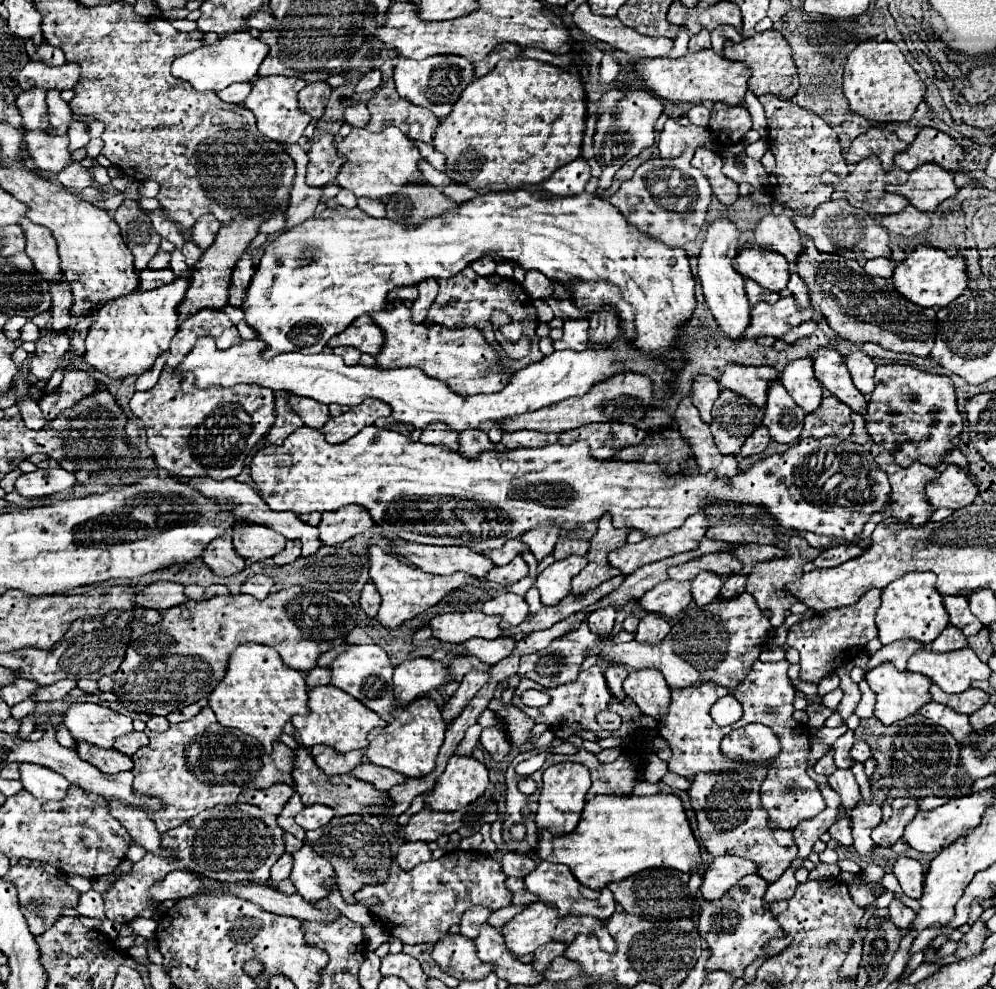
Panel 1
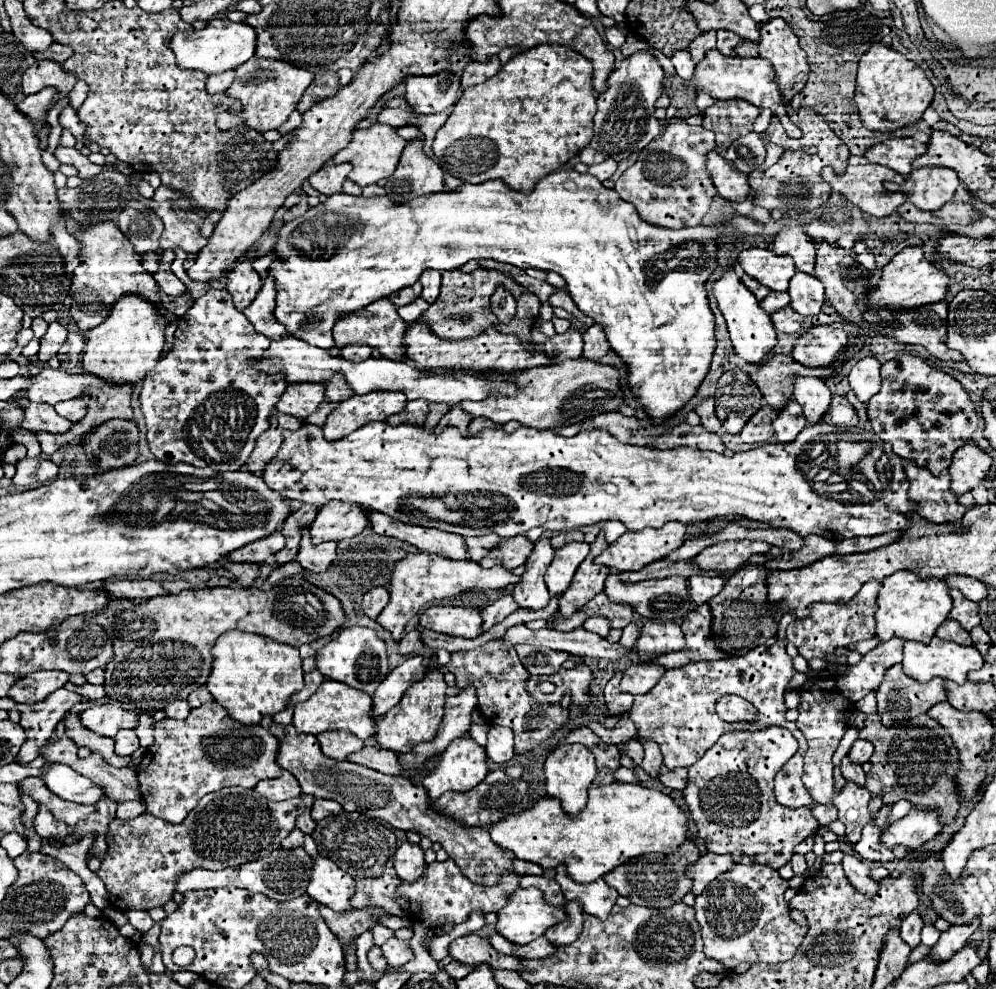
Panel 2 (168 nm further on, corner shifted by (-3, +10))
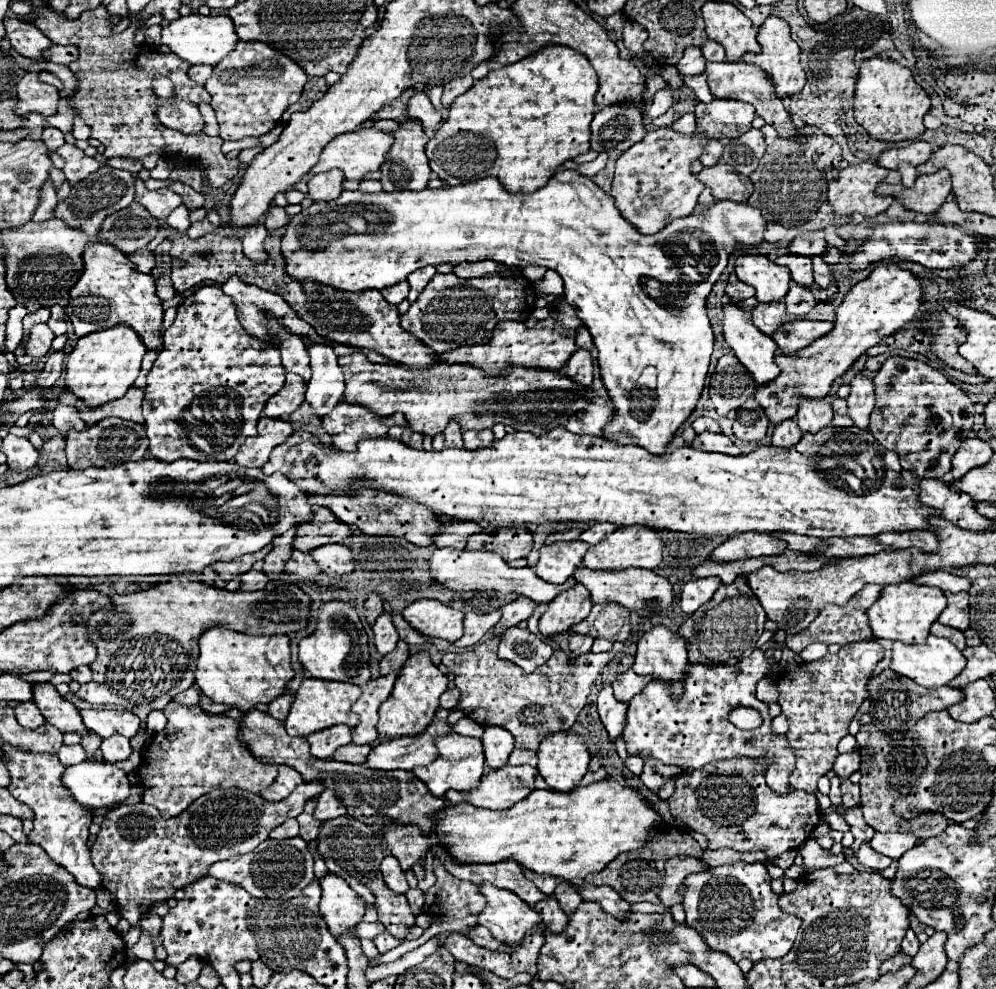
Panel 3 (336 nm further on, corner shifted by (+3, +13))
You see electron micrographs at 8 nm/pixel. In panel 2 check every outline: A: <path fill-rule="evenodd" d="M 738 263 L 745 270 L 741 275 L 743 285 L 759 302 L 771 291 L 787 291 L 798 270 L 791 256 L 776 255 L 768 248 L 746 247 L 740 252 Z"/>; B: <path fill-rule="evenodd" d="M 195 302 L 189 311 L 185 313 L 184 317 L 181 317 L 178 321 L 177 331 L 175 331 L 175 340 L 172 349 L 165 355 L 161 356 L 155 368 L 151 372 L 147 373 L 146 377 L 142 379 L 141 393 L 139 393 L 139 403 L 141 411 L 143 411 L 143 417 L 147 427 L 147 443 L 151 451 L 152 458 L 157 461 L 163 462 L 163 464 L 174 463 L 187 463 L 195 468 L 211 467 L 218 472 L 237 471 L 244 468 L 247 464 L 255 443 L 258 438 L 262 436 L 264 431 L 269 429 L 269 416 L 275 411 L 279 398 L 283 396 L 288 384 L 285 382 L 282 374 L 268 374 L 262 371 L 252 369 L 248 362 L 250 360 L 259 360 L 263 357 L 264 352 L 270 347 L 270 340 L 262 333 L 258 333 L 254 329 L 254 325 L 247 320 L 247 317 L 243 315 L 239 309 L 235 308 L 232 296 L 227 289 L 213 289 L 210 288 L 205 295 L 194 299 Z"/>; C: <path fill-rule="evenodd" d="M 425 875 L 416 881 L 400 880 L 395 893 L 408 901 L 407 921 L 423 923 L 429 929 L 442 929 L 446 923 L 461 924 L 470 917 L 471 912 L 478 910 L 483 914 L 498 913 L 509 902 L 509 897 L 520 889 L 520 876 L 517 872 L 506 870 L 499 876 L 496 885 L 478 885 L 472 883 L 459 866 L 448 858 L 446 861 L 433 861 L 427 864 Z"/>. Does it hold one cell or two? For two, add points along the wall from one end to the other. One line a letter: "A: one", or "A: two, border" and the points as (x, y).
A: two, border (745, 274), (749, 274), (771, 290)
B: one
C: one

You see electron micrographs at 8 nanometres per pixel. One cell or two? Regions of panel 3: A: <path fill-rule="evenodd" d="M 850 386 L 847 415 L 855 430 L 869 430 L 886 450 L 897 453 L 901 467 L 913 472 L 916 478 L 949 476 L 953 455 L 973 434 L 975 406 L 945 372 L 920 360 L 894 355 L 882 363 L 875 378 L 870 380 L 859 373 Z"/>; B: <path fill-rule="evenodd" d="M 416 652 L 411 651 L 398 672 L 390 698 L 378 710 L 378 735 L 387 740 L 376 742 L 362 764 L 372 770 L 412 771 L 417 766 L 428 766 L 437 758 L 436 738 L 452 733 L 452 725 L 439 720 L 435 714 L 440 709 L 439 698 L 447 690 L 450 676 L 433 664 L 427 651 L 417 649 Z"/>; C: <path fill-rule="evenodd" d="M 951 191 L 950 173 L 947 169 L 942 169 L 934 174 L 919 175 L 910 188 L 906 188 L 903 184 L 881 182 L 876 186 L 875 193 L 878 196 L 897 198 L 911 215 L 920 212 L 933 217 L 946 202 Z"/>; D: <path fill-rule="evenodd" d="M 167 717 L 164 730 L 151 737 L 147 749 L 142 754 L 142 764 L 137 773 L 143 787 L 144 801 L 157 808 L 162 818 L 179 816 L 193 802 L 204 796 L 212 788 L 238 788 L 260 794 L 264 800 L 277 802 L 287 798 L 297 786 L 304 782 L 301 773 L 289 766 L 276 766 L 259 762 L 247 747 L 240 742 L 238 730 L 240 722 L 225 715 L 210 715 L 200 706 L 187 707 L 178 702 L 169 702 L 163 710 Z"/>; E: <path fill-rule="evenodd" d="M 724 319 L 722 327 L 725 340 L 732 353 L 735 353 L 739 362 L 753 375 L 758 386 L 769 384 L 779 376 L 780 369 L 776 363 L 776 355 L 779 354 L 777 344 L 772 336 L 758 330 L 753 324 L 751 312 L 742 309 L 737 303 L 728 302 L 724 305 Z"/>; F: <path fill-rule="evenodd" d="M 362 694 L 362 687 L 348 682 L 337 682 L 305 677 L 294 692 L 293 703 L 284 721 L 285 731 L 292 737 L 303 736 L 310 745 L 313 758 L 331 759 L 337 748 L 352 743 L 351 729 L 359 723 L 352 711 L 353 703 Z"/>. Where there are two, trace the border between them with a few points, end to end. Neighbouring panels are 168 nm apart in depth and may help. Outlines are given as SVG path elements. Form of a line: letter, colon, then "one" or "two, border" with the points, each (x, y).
A: two, border (872, 380), (874, 386), (874, 406), (869, 416), (868, 429)
B: two, border (435, 716), (421, 733), (412, 736), (404, 735), (389, 738), (387, 740)
C: one
D: two, border (278, 767), (274, 779), (261, 794)
E: one
F: two, border (351, 728), (344, 723), (336, 723), (318, 731), (313, 731), (305, 736)

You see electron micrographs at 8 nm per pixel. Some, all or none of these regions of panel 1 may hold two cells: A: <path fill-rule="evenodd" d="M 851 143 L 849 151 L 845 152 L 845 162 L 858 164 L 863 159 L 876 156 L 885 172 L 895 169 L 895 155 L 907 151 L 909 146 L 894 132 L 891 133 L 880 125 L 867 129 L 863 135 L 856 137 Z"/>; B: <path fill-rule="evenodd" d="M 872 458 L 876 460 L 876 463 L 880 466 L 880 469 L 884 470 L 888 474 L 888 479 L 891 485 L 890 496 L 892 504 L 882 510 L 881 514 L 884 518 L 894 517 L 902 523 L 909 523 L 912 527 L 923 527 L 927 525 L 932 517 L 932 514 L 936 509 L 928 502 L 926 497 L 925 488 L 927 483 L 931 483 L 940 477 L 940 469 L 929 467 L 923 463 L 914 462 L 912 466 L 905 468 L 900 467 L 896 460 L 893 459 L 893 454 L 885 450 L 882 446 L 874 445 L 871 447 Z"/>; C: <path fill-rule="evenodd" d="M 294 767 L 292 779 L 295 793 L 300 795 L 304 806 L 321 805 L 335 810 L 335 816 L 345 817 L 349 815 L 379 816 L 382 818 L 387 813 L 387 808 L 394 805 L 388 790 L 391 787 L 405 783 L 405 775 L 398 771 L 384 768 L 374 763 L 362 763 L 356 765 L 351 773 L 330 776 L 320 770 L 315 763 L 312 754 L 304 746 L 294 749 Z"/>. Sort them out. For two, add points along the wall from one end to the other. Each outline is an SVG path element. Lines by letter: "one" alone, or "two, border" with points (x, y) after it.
A: one
B: one
C: two, border (350, 774), (370, 782), (381, 790), (387, 790)

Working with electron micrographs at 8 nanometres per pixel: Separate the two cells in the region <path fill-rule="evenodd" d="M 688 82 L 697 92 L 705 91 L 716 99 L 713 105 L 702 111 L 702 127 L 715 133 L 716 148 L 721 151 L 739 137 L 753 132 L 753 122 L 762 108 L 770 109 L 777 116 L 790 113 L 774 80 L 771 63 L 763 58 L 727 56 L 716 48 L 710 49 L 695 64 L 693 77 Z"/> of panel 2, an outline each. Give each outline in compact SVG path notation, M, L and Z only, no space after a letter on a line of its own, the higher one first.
M710 49L705 52L699 63L695 64L693 77L688 79L689 86L699 91L705 91L720 101L743 100L755 108L767 108L774 115L783 116L790 113L783 101L779 86L774 80L772 66L769 60L759 57L727 56L719 50Z
M716 100L702 111L702 127L715 133L716 148L724 151L739 137L753 132L753 122L760 110L743 100Z

